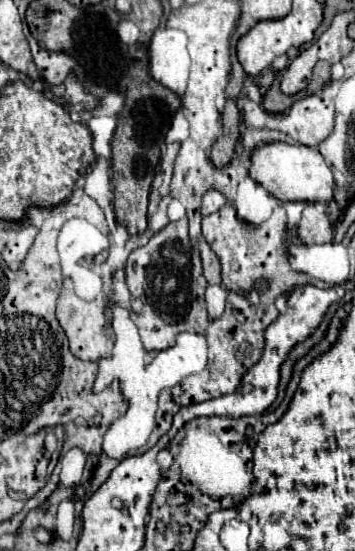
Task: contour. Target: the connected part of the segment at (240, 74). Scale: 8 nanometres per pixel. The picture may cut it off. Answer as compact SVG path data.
M233 57L233 73L231 73L231 79L229 79L229 85L227 85L227 97L229 99L237 99L237 95L241 95L243 77L245 77L245 71L241 69L239 61Z

